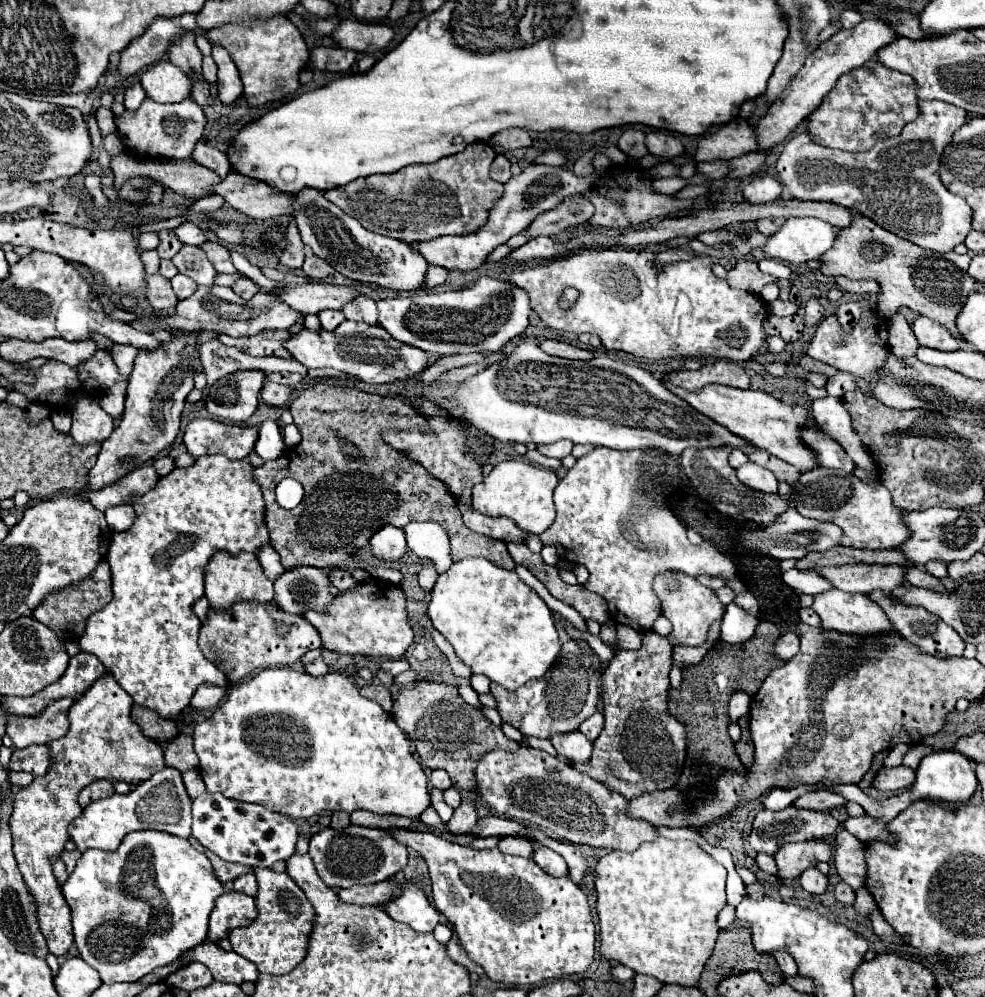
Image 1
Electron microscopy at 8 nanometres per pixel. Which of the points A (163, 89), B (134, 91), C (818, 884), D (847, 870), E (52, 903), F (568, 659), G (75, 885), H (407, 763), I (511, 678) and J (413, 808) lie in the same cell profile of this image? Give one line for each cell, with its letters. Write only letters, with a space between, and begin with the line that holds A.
A
B
C
D
E
F
G
H J
I

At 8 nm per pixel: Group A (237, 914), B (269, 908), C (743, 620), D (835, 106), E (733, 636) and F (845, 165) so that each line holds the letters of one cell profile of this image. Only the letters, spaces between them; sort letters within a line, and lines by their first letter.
A
B
C E
D
F

